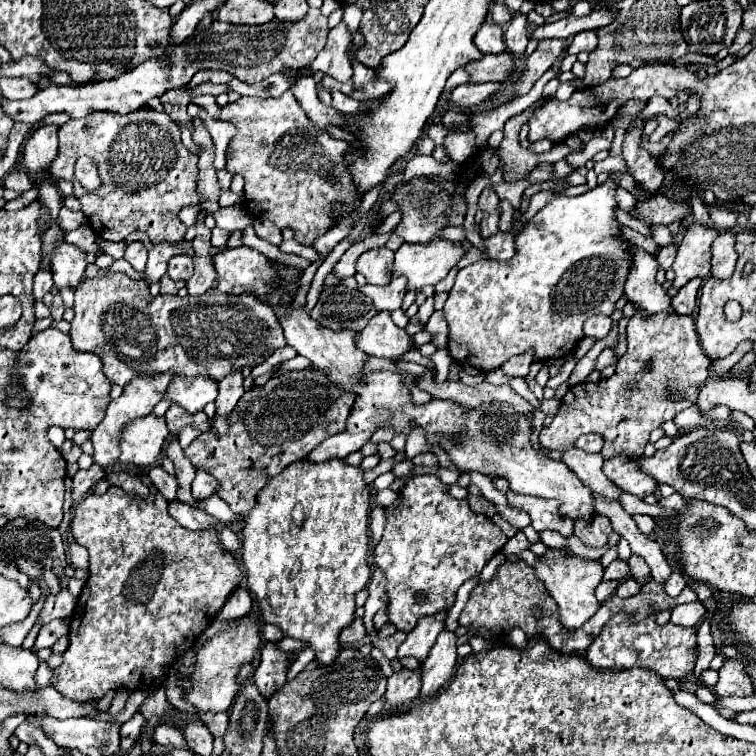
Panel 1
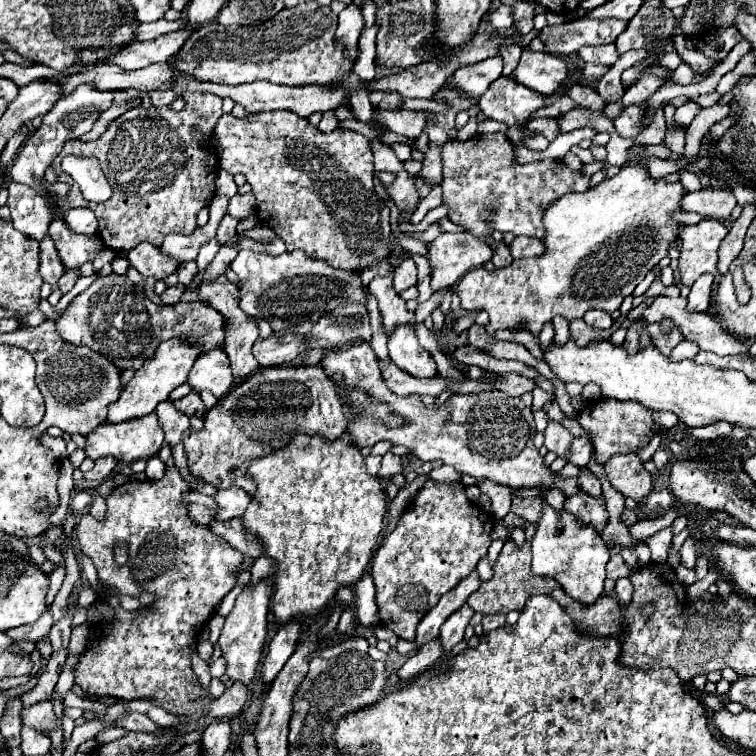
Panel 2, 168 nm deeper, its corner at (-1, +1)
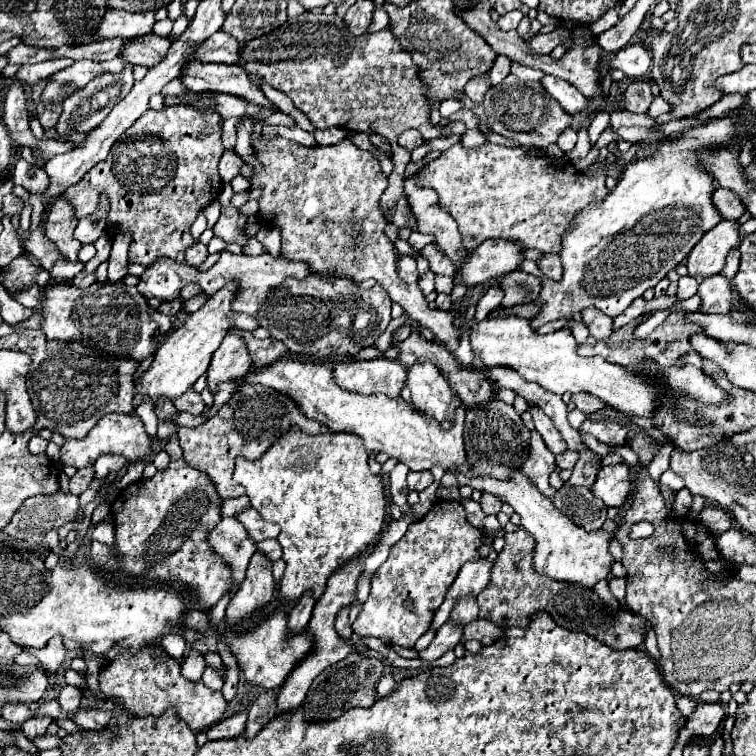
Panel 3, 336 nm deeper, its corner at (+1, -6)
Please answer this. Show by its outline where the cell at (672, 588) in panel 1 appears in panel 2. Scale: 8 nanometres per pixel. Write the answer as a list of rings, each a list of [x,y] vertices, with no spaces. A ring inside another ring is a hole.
[[[688,537],[680,550],[681,564],[688,569],[693,569],[695,567],[697,559],[697,548],[693,540],[695,539]]]

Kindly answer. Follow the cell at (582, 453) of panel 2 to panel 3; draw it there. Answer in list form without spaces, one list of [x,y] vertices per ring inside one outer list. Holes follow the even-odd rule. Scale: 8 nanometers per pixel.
[[[564,452],[564,454],[556,456],[556,464],[558,464],[558,468],[560,468],[560,470],[574,468],[576,460],[578,460],[578,454],[576,454],[576,452]]]

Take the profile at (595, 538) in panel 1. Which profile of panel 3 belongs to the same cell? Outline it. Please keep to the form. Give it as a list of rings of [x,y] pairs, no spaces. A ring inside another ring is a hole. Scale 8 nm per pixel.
[[[562,486],[552,498],[552,504],[586,532],[600,530],[606,520],[606,506],[584,486]]]

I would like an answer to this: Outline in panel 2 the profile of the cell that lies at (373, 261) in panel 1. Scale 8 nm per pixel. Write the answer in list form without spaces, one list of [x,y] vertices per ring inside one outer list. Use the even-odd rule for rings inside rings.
[[[392,273],[384,275],[384,277],[374,277],[368,285],[368,291],[376,295],[378,299],[378,307],[382,313],[382,323],[384,323],[384,331],[390,333],[396,325],[404,325],[410,323],[414,325],[414,313],[408,313],[404,299],[398,297],[398,293],[392,287]]]

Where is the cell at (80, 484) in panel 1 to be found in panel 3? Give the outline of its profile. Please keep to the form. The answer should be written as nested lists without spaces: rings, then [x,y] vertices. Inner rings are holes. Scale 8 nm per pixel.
[[[102,454],[94,468],[96,468],[96,478],[106,478],[106,476],[114,476],[120,472],[122,466],[126,466],[126,458],[118,456],[118,454]]]

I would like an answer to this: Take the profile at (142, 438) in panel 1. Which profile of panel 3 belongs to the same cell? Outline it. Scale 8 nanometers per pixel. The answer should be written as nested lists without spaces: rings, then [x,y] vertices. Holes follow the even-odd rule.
[[[110,414],[104,416],[102,420],[98,420],[96,428],[88,432],[88,436],[74,440],[68,438],[62,446],[60,446],[60,462],[74,466],[74,468],[84,468],[84,466],[92,466],[96,462],[96,458],[100,454],[122,454],[126,456],[128,462],[138,462],[138,460],[148,460],[152,454],[152,440],[144,430],[142,420],[136,414]]]

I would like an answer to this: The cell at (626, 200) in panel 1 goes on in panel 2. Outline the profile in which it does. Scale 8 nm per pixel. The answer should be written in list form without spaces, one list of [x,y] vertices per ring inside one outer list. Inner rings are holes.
[[[704,219],[698,225],[680,225],[680,279],[690,287],[700,275],[718,273],[718,249],[728,233],[728,227],[715,219]]]

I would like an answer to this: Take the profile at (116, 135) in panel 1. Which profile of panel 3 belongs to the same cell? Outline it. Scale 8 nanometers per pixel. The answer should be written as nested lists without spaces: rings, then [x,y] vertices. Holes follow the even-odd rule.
[[[186,104],[164,106],[162,110],[148,110],[120,136],[108,158],[90,168],[90,172],[86,172],[86,176],[78,184],[74,184],[74,188],[68,188],[62,196],[70,196],[70,202],[76,210],[76,218],[94,212],[98,200],[106,196],[110,202],[110,226],[118,228],[120,234],[126,230],[132,232],[130,264],[152,266],[158,258],[172,258],[184,264],[184,250],[194,244],[194,238],[190,234],[192,222],[196,220],[198,212],[204,210],[212,200],[216,200],[222,190],[222,180],[218,176],[218,160],[224,154],[224,148],[220,142],[222,128],[218,120],[220,116],[216,112],[194,112],[194,108]]]

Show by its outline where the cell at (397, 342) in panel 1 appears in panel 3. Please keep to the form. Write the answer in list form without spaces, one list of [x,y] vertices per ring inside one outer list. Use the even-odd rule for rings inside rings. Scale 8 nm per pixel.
[[[434,364],[410,366],[406,384],[412,390],[412,404],[418,410],[434,416],[438,422],[450,420],[454,424],[454,412],[464,402],[452,392],[448,380],[442,378]]]

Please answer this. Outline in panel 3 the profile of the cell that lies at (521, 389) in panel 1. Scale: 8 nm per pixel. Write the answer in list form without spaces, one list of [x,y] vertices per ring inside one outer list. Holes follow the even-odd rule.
[[[536,430],[532,432],[532,438],[530,438],[530,454],[520,470],[538,486],[538,490],[544,496],[552,498],[556,494],[556,490],[548,484],[550,474],[556,470],[554,454],[548,450],[548,446],[544,444],[542,436]]]

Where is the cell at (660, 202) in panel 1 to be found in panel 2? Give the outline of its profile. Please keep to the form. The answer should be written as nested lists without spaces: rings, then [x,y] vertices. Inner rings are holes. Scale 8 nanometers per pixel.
[[[706,187],[696,193],[684,193],[682,197],[682,209],[684,211],[694,211],[702,217],[710,219],[728,219],[732,209],[736,207],[736,197],[734,193],[720,189],[720,187]]]

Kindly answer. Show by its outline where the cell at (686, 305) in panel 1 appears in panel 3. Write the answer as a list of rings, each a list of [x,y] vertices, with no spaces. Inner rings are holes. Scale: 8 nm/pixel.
[[[722,274],[708,276],[698,286],[698,296],[702,298],[702,312],[728,314],[732,310],[732,284]]]

